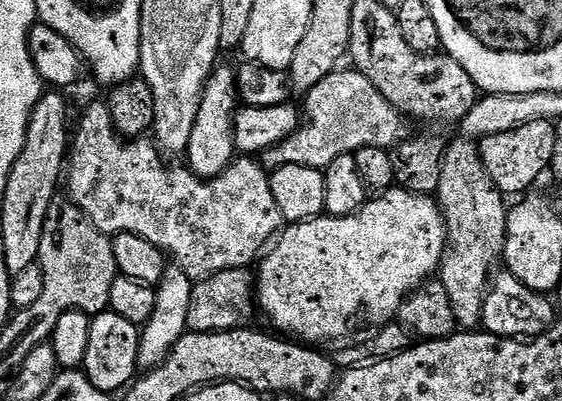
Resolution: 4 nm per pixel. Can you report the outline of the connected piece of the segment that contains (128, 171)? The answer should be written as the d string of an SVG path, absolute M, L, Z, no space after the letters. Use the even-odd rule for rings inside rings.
M108 101L93 102L75 122L75 133L67 155L67 196L88 216L91 224L99 228L99 232L110 236L131 232L135 236L143 236L143 240L151 240L151 244L164 250L172 261L173 258L177 261L174 262L176 269L194 280L209 278L224 270L252 267L266 247L278 237L283 226L279 204L275 204L264 165L252 157L241 156L219 176L204 179L192 174L188 165L169 167L164 160L152 137L126 140L118 134L111 120Z

